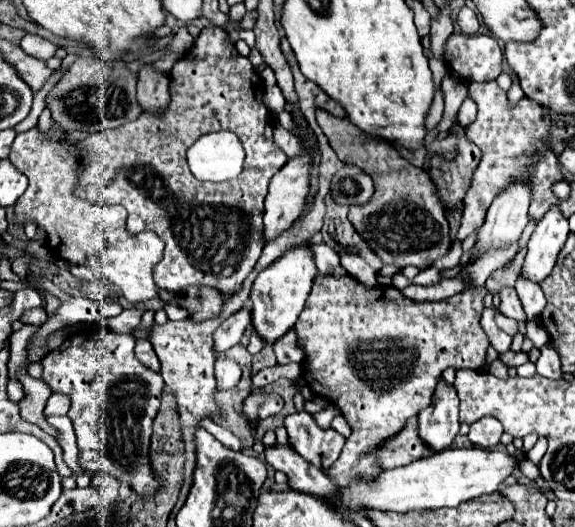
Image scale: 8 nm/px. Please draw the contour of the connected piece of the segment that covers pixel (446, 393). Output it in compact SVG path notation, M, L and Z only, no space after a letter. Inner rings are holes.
M443 379L439 381L433 403L419 413L417 433L431 451L451 447L459 433L459 397L453 385L447 385Z

